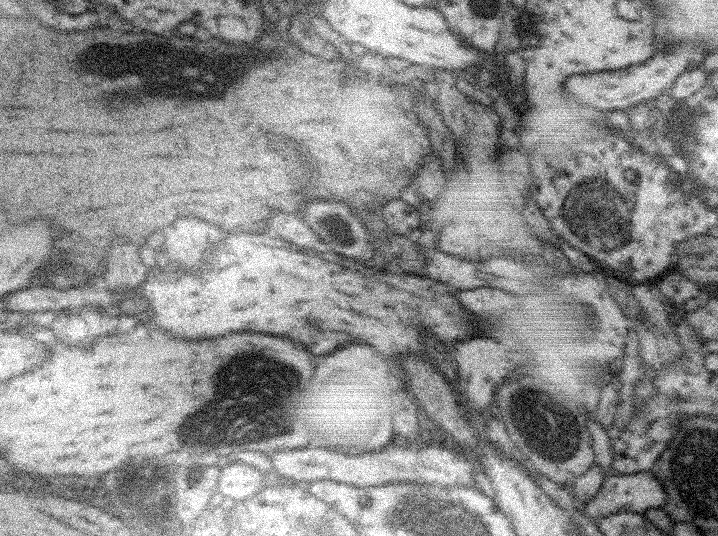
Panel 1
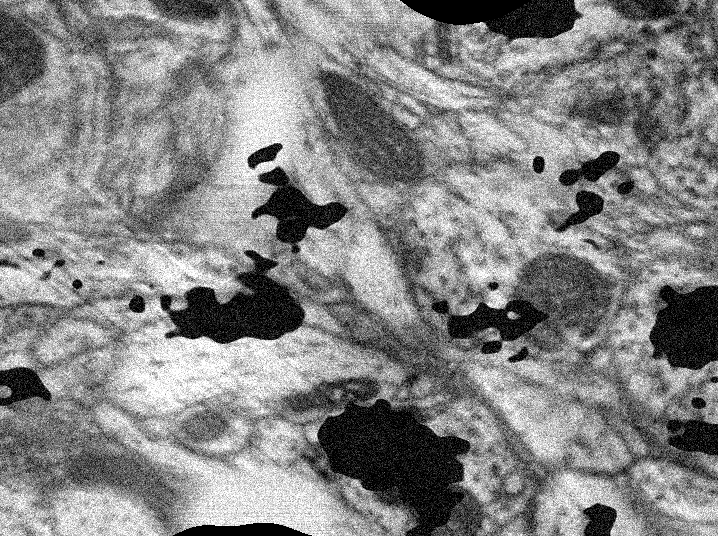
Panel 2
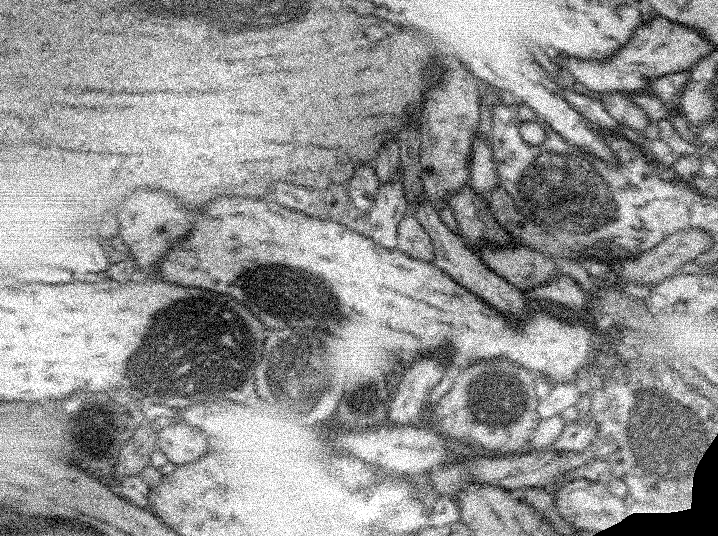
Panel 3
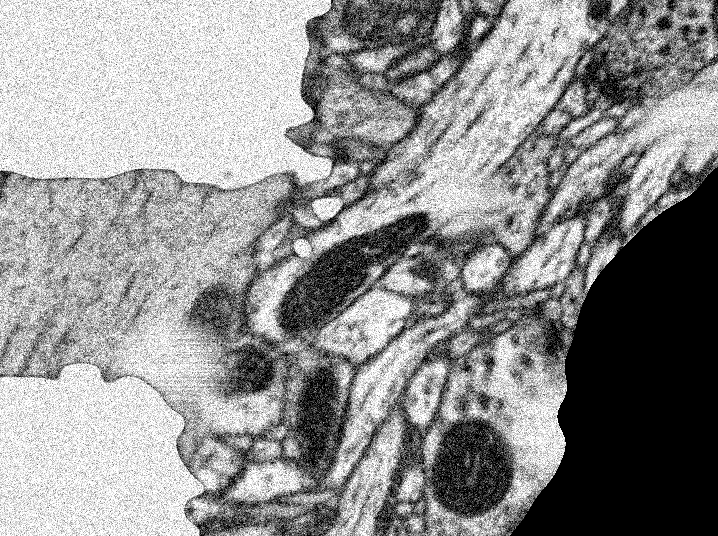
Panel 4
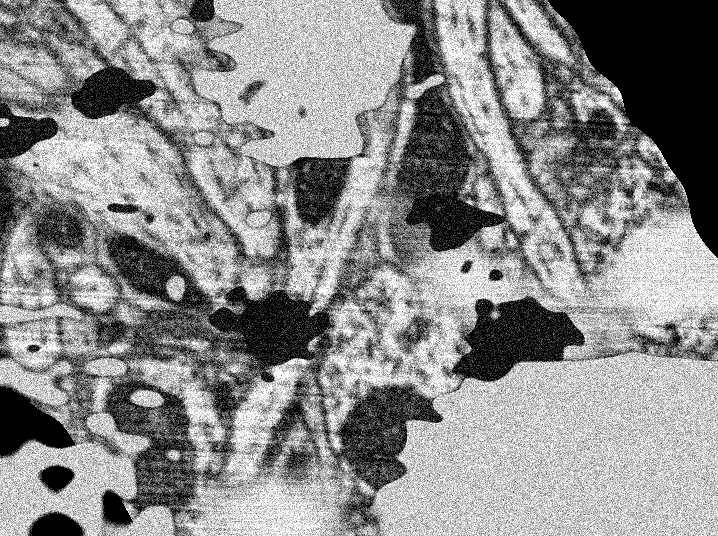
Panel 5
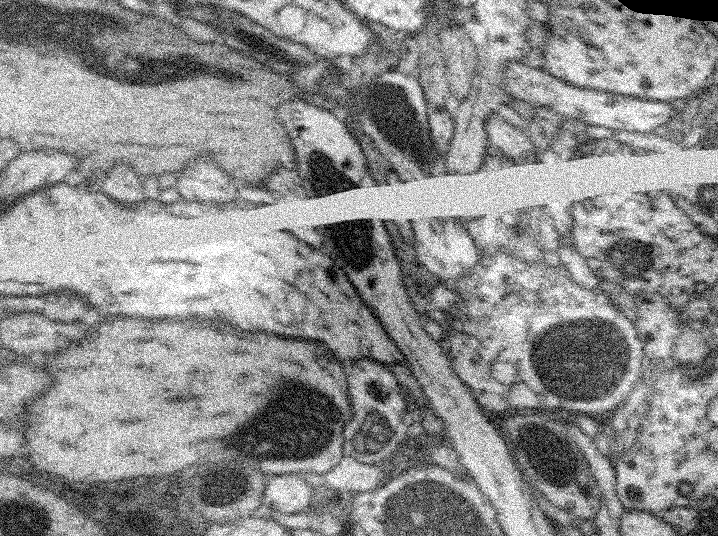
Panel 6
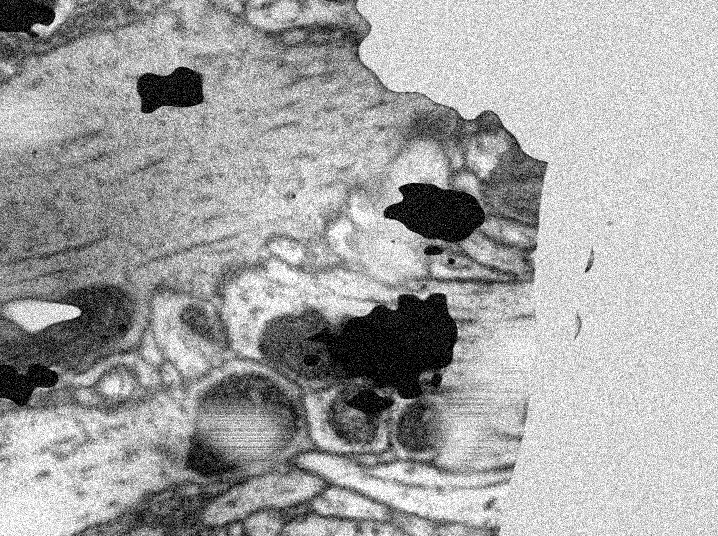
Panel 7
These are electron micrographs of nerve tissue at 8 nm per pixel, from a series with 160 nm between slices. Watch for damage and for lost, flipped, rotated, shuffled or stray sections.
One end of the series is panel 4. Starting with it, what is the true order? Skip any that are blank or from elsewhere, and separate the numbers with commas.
4, 7, 3, 1, 6, 5, 2

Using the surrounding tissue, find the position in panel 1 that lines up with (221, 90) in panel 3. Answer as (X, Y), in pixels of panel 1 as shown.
(232, 131)

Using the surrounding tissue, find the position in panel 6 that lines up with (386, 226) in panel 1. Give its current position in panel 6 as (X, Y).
(395, 238)

